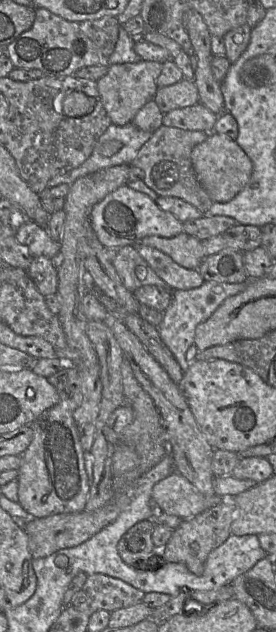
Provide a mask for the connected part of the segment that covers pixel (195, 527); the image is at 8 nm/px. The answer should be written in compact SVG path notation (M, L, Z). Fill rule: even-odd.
M220 503L193 518L183 520L181 525L173 531L168 543L159 550L158 554L166 563L181 563L193 574L202 575L204 563L209 553L232 535L231 524L235 515L235 505Z

